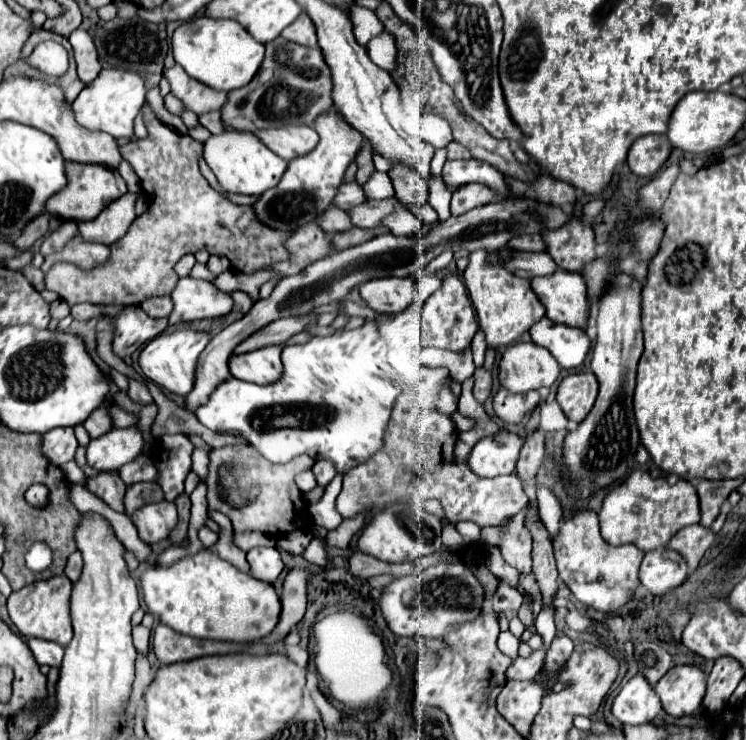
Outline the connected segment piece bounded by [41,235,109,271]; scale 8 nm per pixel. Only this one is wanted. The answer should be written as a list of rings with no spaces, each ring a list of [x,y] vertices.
[[[75,235],[73,239],[69,239],[65,243],[65,247],[61,251],[55,251],[45,257],[41,271],[49,269],[57,261],[69,261],[83,269],[91,269],[91,267],[103,263],[107,257],[109,257],[109,247],[95,243],[95,241],[85,241],[85,239],[81,239],[81,235]]]

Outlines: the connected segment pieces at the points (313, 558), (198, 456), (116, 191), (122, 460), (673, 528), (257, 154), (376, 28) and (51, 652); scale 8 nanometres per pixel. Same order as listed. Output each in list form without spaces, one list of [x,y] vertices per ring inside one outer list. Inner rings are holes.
[[[313,539],[302,556],[307,559],[307,561],[311,561],[311,563],[317,563],[319,567],[325,567],[325,565],[329,563],[327,553],[325,553],[325,549],[323,549],[323,545],[321,545],[319,539]]]
[[[195,447],[195,451],[193,451],[193,471],[203,479],[205,477],[205,473],[207,473],[207,463],[209,463],[209,457],[207,457],[209,453],[205,451],[205,449],[199,449],[199,447]]]
[[[67,161],[65,171],[69,177],[69,185],[61,189],[57,195],[53,195],[53,199],[47,201],[49,215],[57,215],[61,219],[73,219],[73,221],[89,221],[97,217],[97,213],[101,213],[101,209],[105,209],[111,201],[127,193],[127,183],[115,169],[103,167],[103,165],[97,167],[97,165]]]
[[[111,429],[109,433],[91,439],[85,461],[95,471],[117,471],[121,465],[133,461],[143,449],[143,437],[137,429]]]
[[[633,471],[605,497],[599,511],[601,535],[607,543],[635,543],[645,553],[651,549],[665,549],[679,529],[699,523],[699,519],[699,497],[687,479],[679,479],[671,485],[667,479],[655,479],[645,471]]]
[[[225,131],[221,135],[211,135],[203,143],[203,157],[223,189],[255,197],[275,187],[287,169],[285,159],[269,151],[253,133],[241,133],[241,131]]]
[[[355,5],[353,13],[351,13],[351,23],[353,23],[353,31],[355,31],[355,39],[359,45],[367,47],[367,41],[381,35],[385,31],[383,23],[377,19],[375,11],[365,9]]]
[[[29,639],[27,645],[39,665],[61,667],[61,661],[63,661],[63,647],[61,645],[53,643],[53,641],[45,641],[45,639]]]

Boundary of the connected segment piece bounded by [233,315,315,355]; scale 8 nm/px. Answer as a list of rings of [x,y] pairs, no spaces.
[[[315,315],[309,317],[285,317],[285,319],[277,319],[269,325],[265,325],[263,329],[259,329],[257,333],[249,335],[245,341],[241,341],[235,347],[235,355],[241,353],[249,353],[255,349],[261,349],[263,345],[283,345],[291,335],[303,331],[303,327],[307,323],[315,323]]]

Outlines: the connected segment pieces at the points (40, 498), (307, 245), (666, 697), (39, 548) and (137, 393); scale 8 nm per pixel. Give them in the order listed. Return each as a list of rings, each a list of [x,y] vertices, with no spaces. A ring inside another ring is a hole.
[[[33,485],[33,487],[27,491],[27,501],[29,501],[31,505],[35,505],[35,507],[37,507],[37,505],[39,505],[39,507],[41,507],[41,505],[45,507],[45,505],[47,505],[45,499],[47,499],[47,489],[45,489],[43,485]]]
[[[309,223],[309,225],[301,225],[301,229],[297,229],[285,241],[285,249],[289,253],[289,259],[267,267],[277,273],[275,281],[289,277],[289,275],[297,275],[309,263],[313,263],[321,257],[327,257],[331,253],[331,243],[329,243],[329,237],[325,235],[325,231],[321,231],[315,223]]]
[[[675,665],[661,677],[655,691],[663,703],[663,711],[671,717],[695,713],[705,697],[707,675],[697,665]]]
[[[37,541],[25,553],[25,563],[27,563],[27,569],[41,573],[41,571],[49,569],[49,565],[53,563],[53,551],[49,549],[49,545],[45,541]]]
[[[131,379],[131,385],[129,385],[127,395],[129,395],[131,401],[135,401],[135,403],[139,403],[139,405],[151,405],[151,403],[153,403],[153,397],[149,395],[149,389],[147,389],[143,383],[133,381],[133,379]]]

